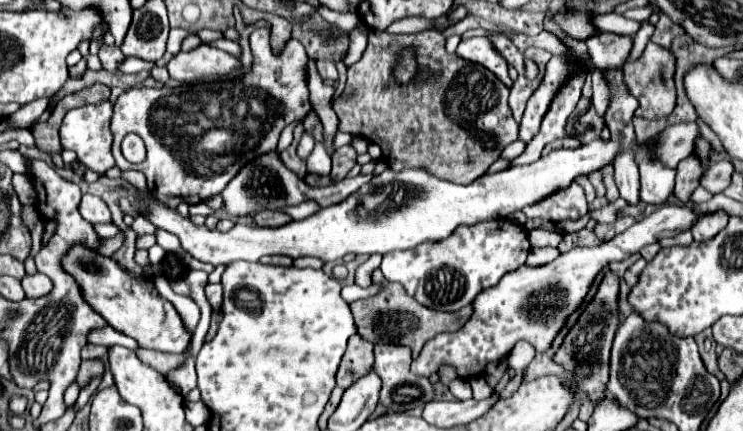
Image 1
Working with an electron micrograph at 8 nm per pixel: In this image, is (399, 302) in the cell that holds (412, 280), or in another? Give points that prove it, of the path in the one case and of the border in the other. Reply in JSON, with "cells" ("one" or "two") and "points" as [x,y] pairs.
{"cells":"two","points":[[380,268],[387,281],[400,283],[405,288],[409,297],[413,297],[415,301],[429,309],[455,312],[460,311],[467,305],[472,305]]}

